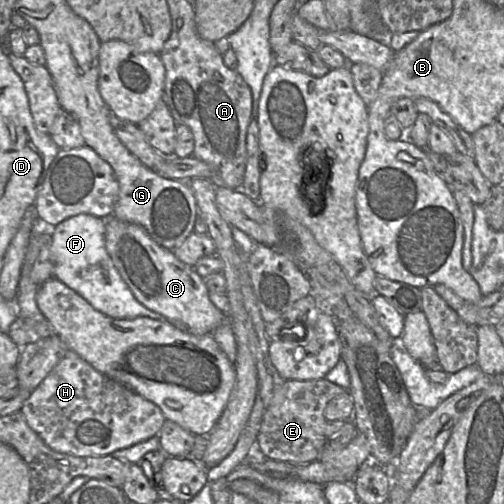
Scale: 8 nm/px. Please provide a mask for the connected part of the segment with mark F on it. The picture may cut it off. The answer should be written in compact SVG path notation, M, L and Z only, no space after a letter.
M90 214L70 217L51 228L51 254L54 274L69 288L87 300L98 311L118 319L148 317L164 320L164 317L141 304L116 269L106 250L106 221Z

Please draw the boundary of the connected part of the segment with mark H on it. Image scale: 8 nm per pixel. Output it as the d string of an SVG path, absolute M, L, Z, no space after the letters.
M68 350L31 392L21 412L48 447L80 457L109 456L145 441L158 435L166 420L156 404L106 377Z

